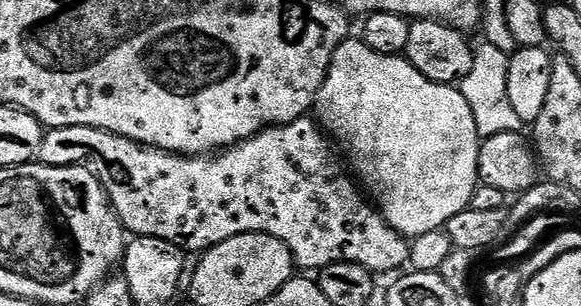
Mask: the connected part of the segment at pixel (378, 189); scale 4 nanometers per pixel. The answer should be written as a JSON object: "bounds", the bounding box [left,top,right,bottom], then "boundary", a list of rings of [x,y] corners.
{"bounds":[318,36,482,240],"boundary":[[[352,36],[349,37],[347,42],[342,43],[334,52],[332,63],[328,69],[328,75],[324,81],[324,86],[320,89],[318,99],[318,111],[319,110],[319,125],[323,127],[333,139],[336,137],[342,145],[349,146],[349,159],[347,158],[347,161],[350,163],[350,166],[350,161],[352,161],[353,167],[351,166],[351,169],[354,171],[355,177],[362,183],[363,189],[374,199],[381,216],[386,219],[392,228],[404,235],[405,238],[411,240],[422,236],[426,232],[434,232],[435,230],[447,227],[449,220],[454,216],[458,216],[458,212],[469,209],[472,194],[478,185],[478,160],[482,139],[478,128],[474,124],[474,112],[470,112],[470,104],[466,104],[466,96],[462,96],[455,85],[432,82],[426,76],[422,76],[422,72],[415,70],[415,68],[408,63],[407,57],[394,54],[379,54],[370,49],[359,37]]]}

